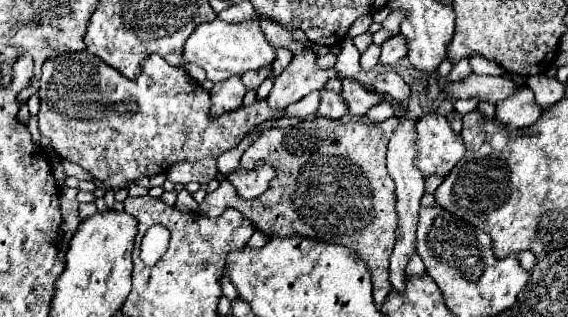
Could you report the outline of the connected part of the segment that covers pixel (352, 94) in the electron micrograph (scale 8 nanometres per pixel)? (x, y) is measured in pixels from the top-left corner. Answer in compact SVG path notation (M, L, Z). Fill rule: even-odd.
M344 79L342 81L342 97L348 103L348 109L352 115L366 115L370 107L382 103L382 95L378 93L370 93L366 91L360 83L356 83L354 79Z

